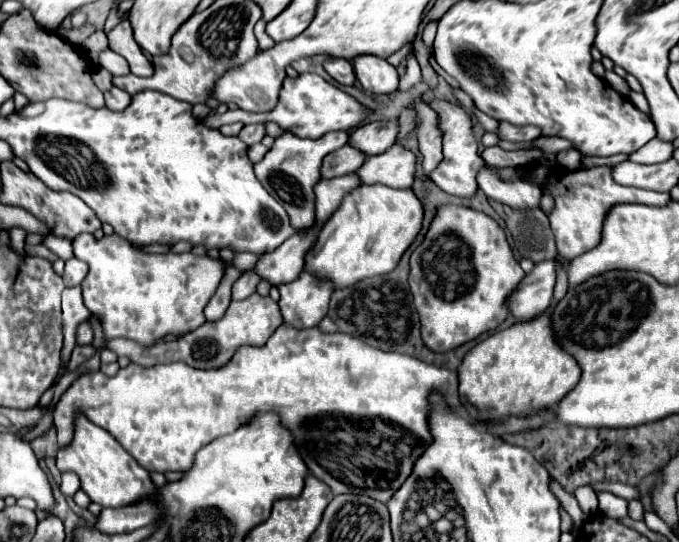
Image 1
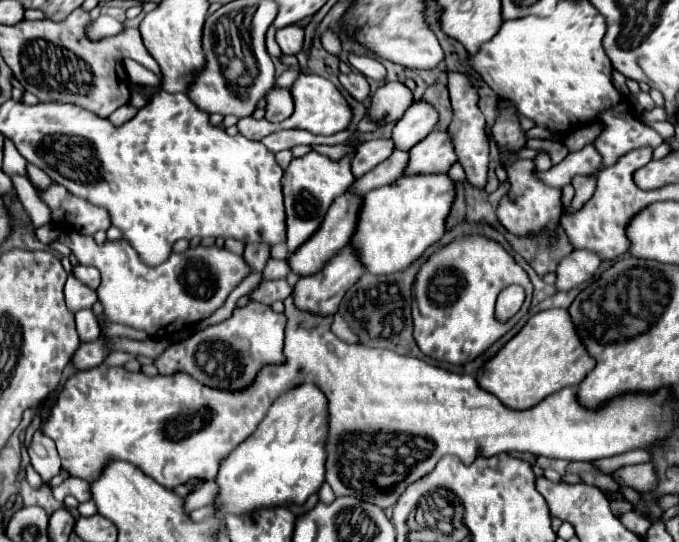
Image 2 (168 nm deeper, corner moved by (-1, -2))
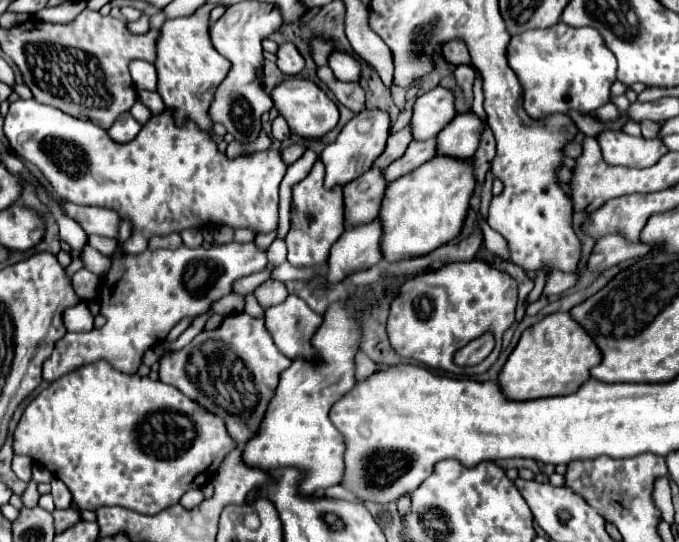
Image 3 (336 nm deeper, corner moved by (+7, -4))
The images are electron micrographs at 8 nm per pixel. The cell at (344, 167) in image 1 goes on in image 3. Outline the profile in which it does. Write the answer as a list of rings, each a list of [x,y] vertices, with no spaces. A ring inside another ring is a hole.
[[[409,127],[401,129],[399,133],[391,133],[389,139],[387,139],[387,145],[385,145],[383,155],[379,155],[379,159],[375,159],[373,167],[385,169],[391,161],[399,159],[405,153],[405,149],[407,149],[409,143],[411,143],[411,131],[409,131]]]

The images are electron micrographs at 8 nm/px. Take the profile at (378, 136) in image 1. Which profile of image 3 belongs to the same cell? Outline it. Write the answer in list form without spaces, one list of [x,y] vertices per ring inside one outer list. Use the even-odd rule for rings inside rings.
[[[435,87],[433,91],[417,97],[413,105],[413,117],[409,123],[413,139],[433,139],[453,117],[453,95],[443,87]]]

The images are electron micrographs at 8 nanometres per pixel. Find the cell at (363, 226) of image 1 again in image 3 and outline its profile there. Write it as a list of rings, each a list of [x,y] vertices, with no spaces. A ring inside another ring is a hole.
[[[435,157],[423,163],[419,169],[387,183],[377,215],[383,227],[381,251],[385,261],[393,263],[421,257],[445,243],[451,243],[461,231],[473,187],[475,177],[471,173],[471,163],[451,157]]]

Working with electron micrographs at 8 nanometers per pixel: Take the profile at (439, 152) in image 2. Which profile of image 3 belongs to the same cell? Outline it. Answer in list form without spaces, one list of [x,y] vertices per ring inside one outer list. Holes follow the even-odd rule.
[[[461,113],[457,115],[443,131],[437,135],[437,147],[435,155],[447,155],[455,159],[471,159],[477,145],[479,135],[483,131],[483,123],[473,113]]]

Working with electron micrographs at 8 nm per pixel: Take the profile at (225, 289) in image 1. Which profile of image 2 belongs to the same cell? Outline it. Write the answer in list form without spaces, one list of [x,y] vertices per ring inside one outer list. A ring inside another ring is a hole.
[[[249,243],[245,247],[245,257],[247,257],[247,261],[251,261],[253,271],[263,271],[267,259],[271,257],[271,245],[267,245],[267,243]]]

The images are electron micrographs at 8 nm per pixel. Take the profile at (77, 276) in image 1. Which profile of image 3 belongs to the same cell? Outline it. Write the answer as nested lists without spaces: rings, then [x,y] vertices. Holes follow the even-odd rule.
[[[87,269],[77,271],[77,273],[73,275],[71,283],[73,283],[75,293],[77,293],[83,301],[89,301],[89,299],[97,297],[99,287],[101,287],[101,279],[99,279],[97,275],[93,275],[91,271],[87,271]]]

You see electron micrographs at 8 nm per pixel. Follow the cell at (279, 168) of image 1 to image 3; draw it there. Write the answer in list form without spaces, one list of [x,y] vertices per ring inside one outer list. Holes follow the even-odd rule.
[[[317,159],[315,167],[307,175],[307,179],[295,183],[293,191],[293,205],[291,205],[291,229],[285,237],[287,243],[287,261],[293,267],[325,267],[327,255],[331,245],[339,239],[339,235],[345,229],[343,223],[343,195],[339,187],[327,189],[323,185],[323,161]]]

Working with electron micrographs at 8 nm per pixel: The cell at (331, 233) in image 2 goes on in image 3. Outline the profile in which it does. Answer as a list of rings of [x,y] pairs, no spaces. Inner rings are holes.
[[[369,169],[359,179],[343,187],[343,217],[345,225],[357,227],[359,223],[371,223],[379,213],[379,203],[383,197],[387,181],[381,177],[379,169]]]

